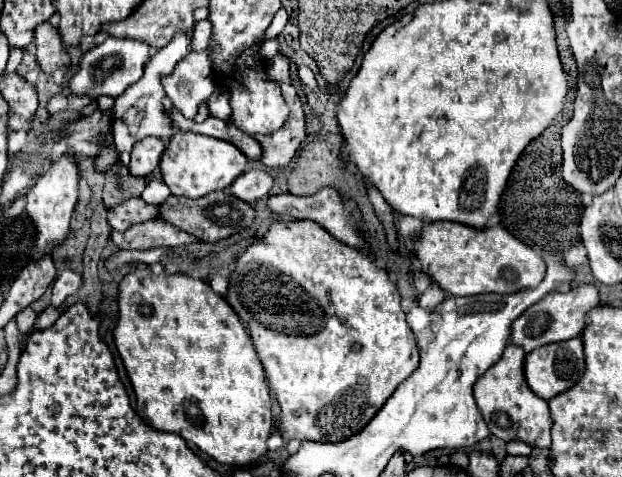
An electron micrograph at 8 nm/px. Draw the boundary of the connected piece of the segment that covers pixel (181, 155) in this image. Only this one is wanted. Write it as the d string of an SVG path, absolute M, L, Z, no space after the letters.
M194 132L174 134L160 160L162 180L166 182L170 192L186 198L200 198L208 192L228 188L246 168L248 158L234 144Z

